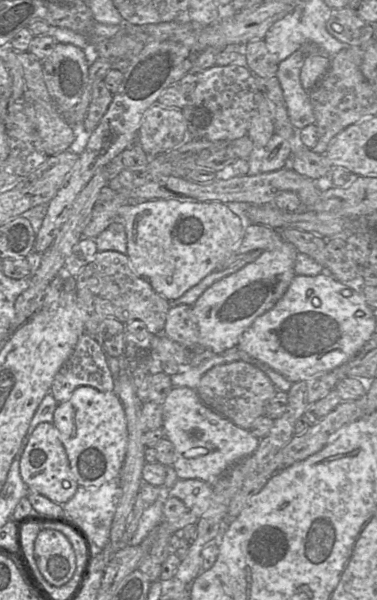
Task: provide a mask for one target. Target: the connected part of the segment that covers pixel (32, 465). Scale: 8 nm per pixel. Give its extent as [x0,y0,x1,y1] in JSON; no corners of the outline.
[19,423,79,504]

